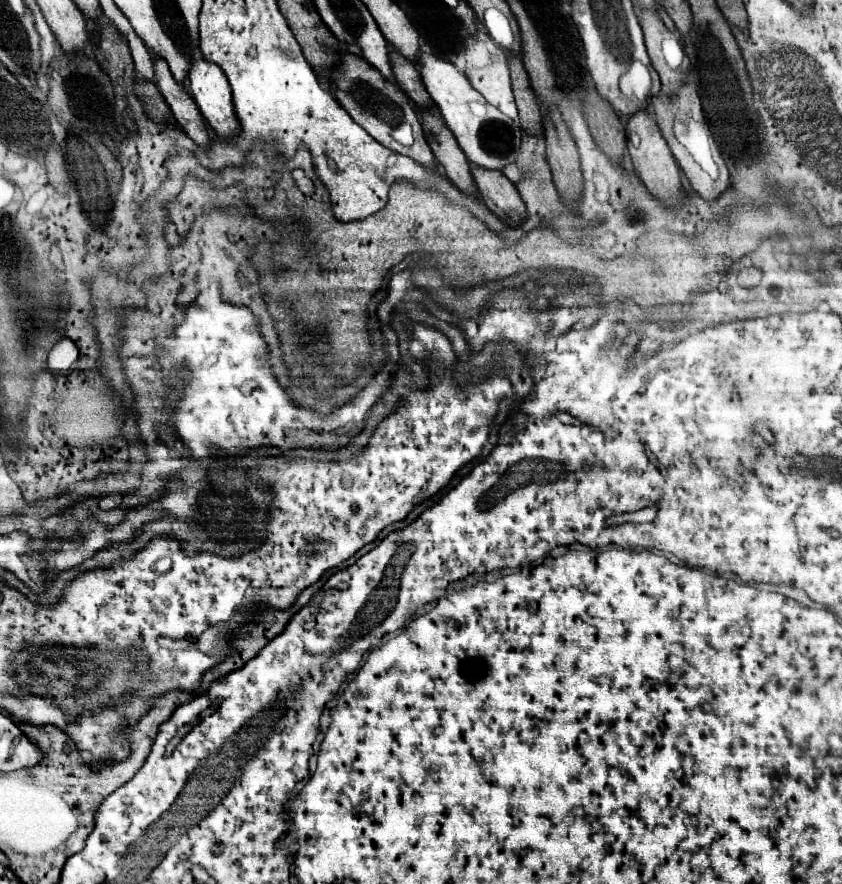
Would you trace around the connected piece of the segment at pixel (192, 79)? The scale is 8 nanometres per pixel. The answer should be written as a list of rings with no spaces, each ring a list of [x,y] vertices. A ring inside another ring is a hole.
[[[204,57],[190,61],[190,71],[186,77],[188,91],[192,93],[200,113],[208,125],[220,135],[228,137],[238,131],[238,121],[234,117],[232,93],[224,71],[218,65],[212,65]]]

